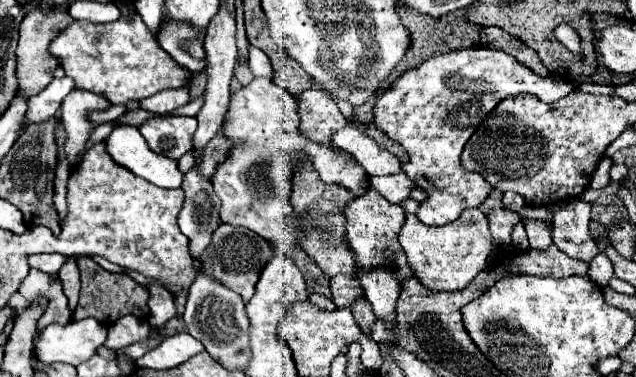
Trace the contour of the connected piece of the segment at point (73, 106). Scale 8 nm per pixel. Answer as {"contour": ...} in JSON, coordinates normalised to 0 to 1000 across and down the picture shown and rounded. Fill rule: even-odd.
{"contour":[[[113,239],[104,255],[104,276],[97,276],[94,308],[104,318],[104,350],[107,350],[107,377],[104,377],[104,408],[113,440],[119,440],[119,419],[129,403],[142,350],[151,340],[145,324],[138,324],[138,297],[145,292],[164,292],[170,286],[173,271],[164,265],[160,255],[151,255],[145,244],[126,244]]]}

